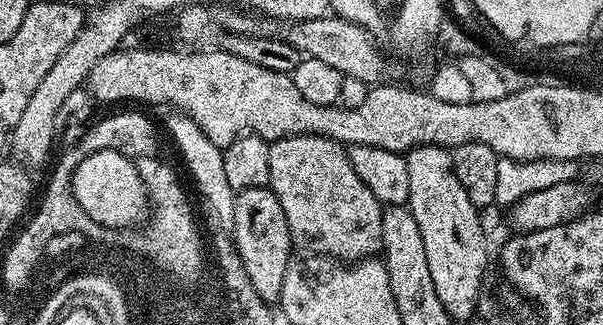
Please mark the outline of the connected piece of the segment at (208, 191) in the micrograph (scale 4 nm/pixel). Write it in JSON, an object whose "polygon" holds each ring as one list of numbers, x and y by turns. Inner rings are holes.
{"polygon":[[177,111,169,115,166,127,172,133,174,143,192,175,199,193,209,208,204,213,202,223,209,242,210,239,212,241,212,247,218,257,217,260,225,260,226,251,230,251,237,256,239,251,234,239,236,190,229,186,227,175,225,175,223,148,212,143,191,117]]}

